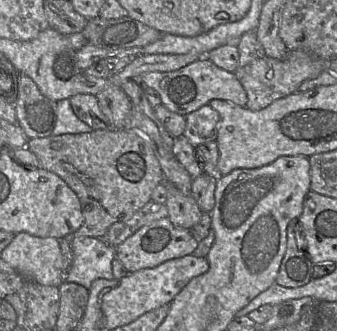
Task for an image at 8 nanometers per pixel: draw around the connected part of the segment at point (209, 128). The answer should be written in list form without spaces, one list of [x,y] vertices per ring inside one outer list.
[[[205,105],[187,115],[183,136],[194,147],[216,140],[219,114],[209,105]]]

